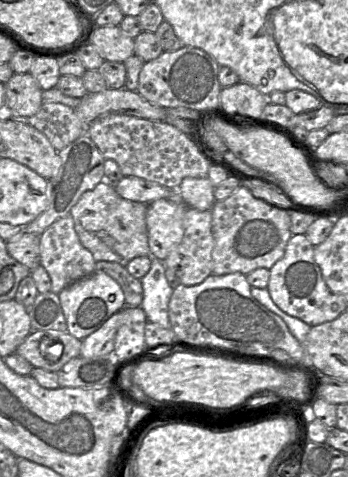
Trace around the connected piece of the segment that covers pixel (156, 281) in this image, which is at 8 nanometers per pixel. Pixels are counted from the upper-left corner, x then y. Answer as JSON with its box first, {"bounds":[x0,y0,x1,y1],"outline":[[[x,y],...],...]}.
{"bounds":[140,258,173,329],"outline":[[[152,258],[150,270],[140,282],[143,289],[140,308],[144,311],[147,322],[170,329],[168,304],[173,289],[167,283],[163,262]]]}

